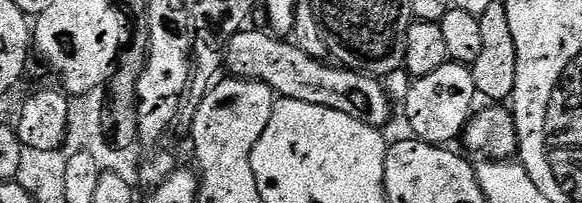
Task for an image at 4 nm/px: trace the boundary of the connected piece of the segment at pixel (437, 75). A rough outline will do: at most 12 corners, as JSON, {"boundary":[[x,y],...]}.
{"boundary":[[450,61],[403,101],[425,143],[460,140],[475,111],[473,72]]}

